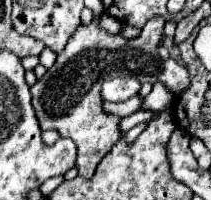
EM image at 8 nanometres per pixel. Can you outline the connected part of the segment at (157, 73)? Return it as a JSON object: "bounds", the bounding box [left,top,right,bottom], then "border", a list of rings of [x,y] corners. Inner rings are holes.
{"bounds":[30,16,188,178],"border":[[[94,16],[90,26],[80,26],[72,34],[64,52],[58,54],[54,66],[46,70],[46,74],[30,88],[32,106],[36,110],[40,130],[58,130],[60,136],[68,136],[76,142],[78,146],[76,168],[82,178],[92,178],[102,156],[108,154],[110,148],[122,138],[122,132],[120,132],[122,118],[116,114],[106,114],[102,108],[104,98],[100,90],[108,78],[139,74],[138,79],[141,79],[142,84],[164,82],[173,95],[173,102],[180,92],[186,90],[188,86],[186,68],[172,58],[160,60],[156,54],[158,42],[162,38],[164,22],[166,22],[164,18],[152,18],[150,22],[146,22],[138,38],[124,40],[122,36],[112,36],[100,30],[98,16]],[[94,76],[102,76],[102,78],[94,82]]]}

